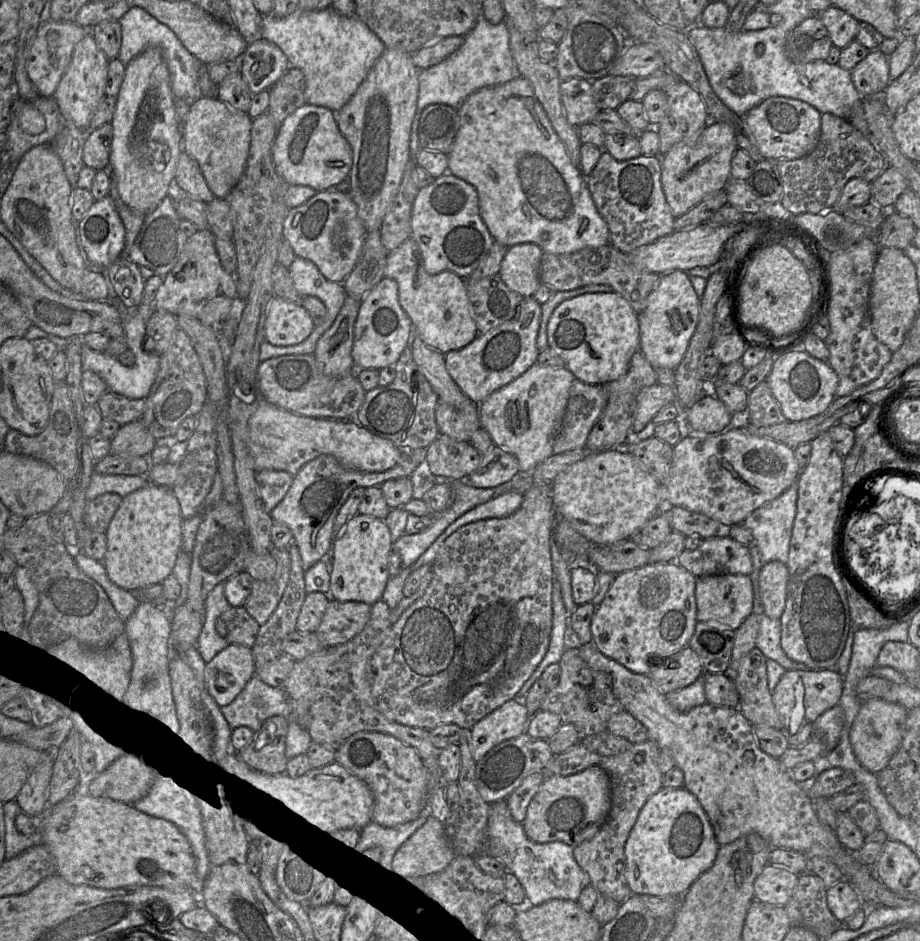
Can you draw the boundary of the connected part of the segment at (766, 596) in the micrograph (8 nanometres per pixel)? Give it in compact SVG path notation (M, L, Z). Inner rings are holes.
M779 561L765 563L758 577L764 614L780 619L786 603L788 568Z

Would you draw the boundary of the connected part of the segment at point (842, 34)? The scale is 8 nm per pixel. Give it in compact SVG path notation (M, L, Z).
M831 6L818 16L835 47L843 49L856 38L860 22L846 11Z

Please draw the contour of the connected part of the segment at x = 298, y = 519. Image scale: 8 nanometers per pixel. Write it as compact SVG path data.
M401 449L398 463L383 472L366 472L343 467L335 457L320 455L306 463L294 476L283 499L269 513L273 523L283 523L289 528L297 544L304 571L330 552L333 543L334 520L349 494L358 487L380 486L383 482L410 477L426 460L426 449Z

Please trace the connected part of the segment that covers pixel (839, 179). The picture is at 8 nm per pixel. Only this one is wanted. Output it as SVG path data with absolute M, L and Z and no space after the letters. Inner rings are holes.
M831 113L821 114L821 133L817 146L808 155L795 160L778 160L777 170L782 181L781 205L793 215L803 213L820 214L834 206L846 183L852 178L861 178L872 183L887 167L881 152L877 151L868 139L849 121Z

